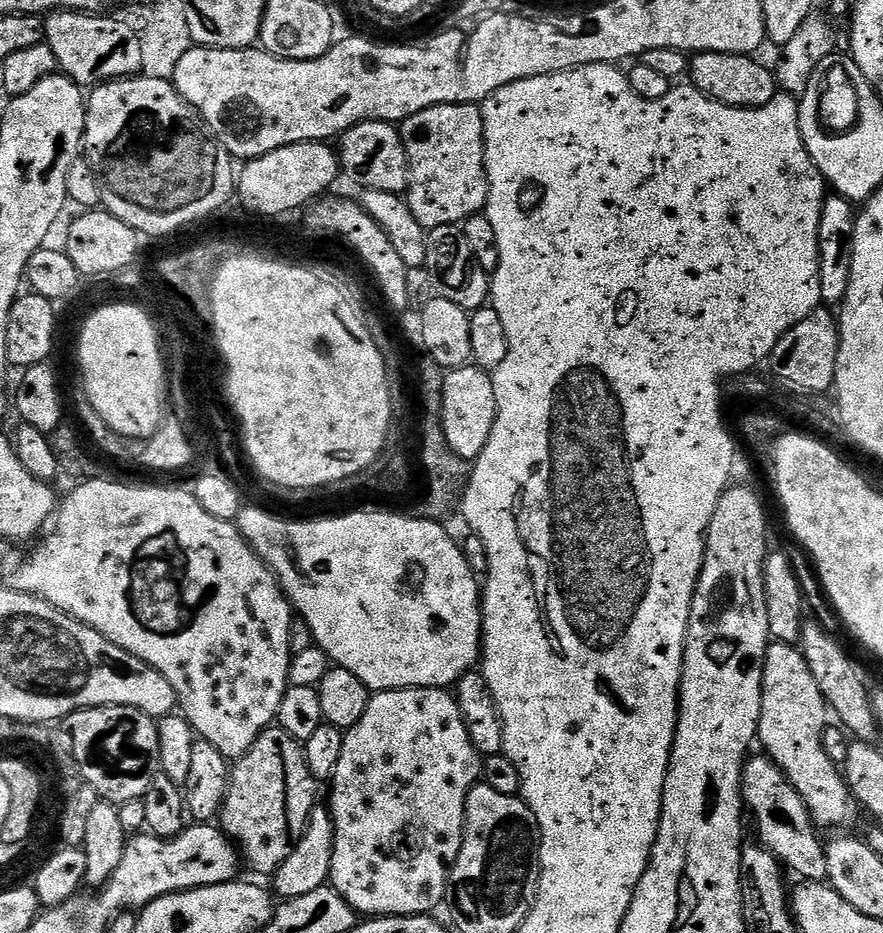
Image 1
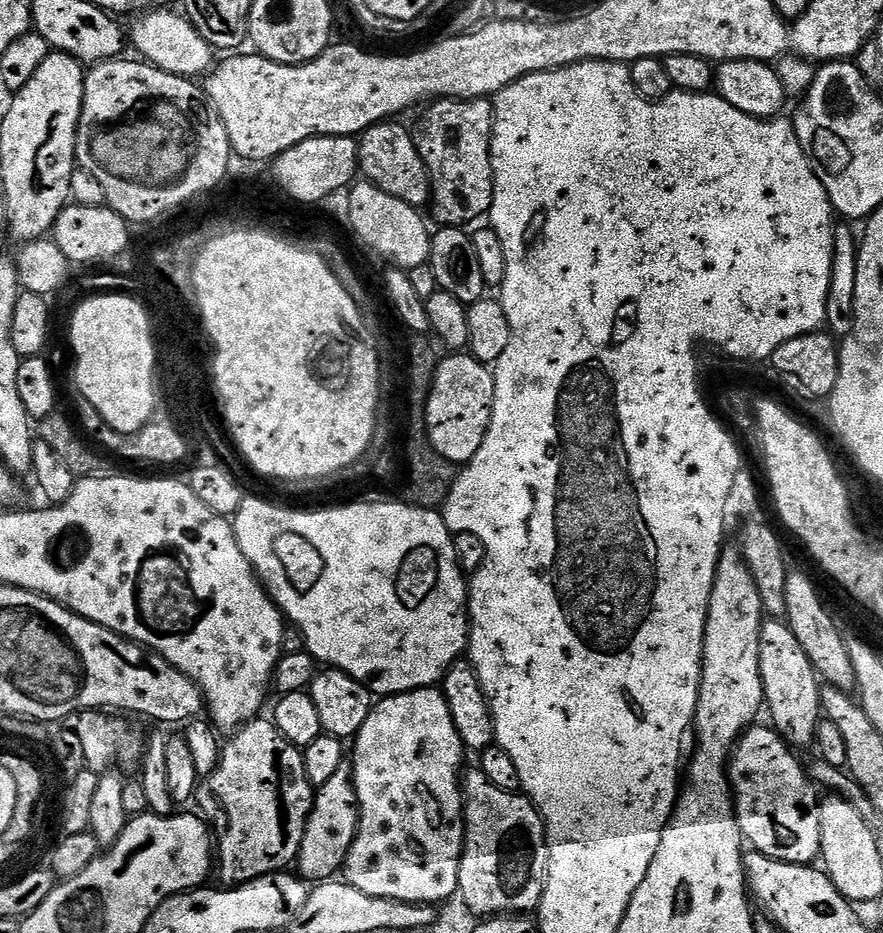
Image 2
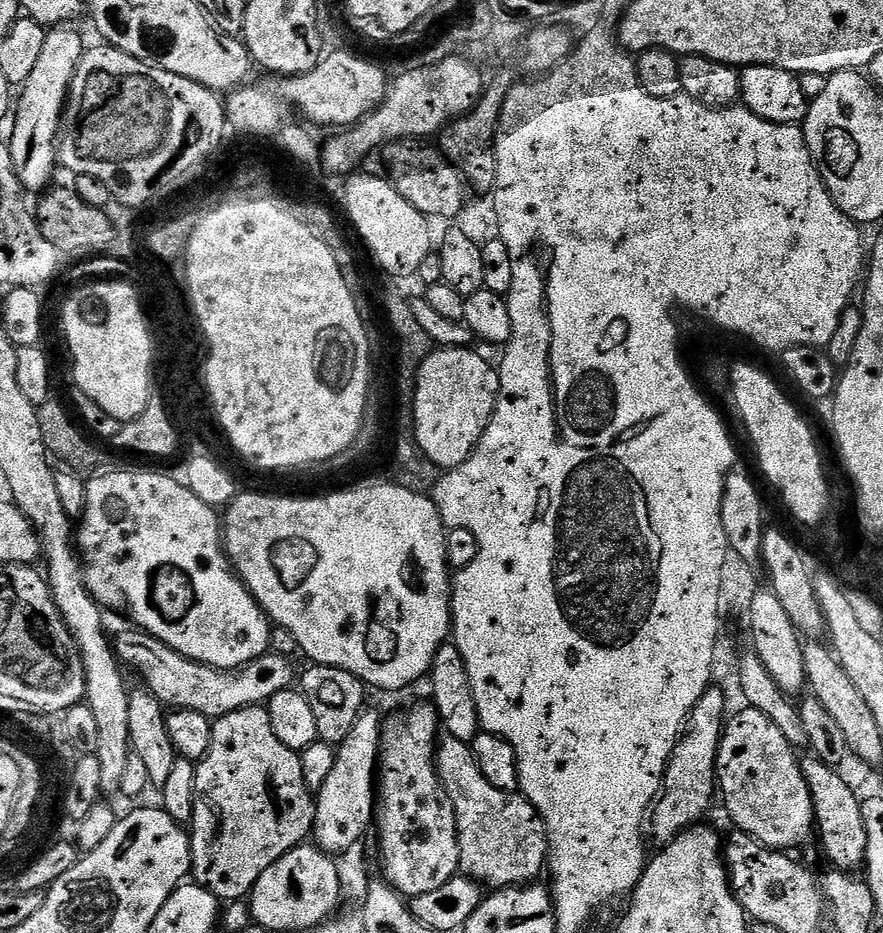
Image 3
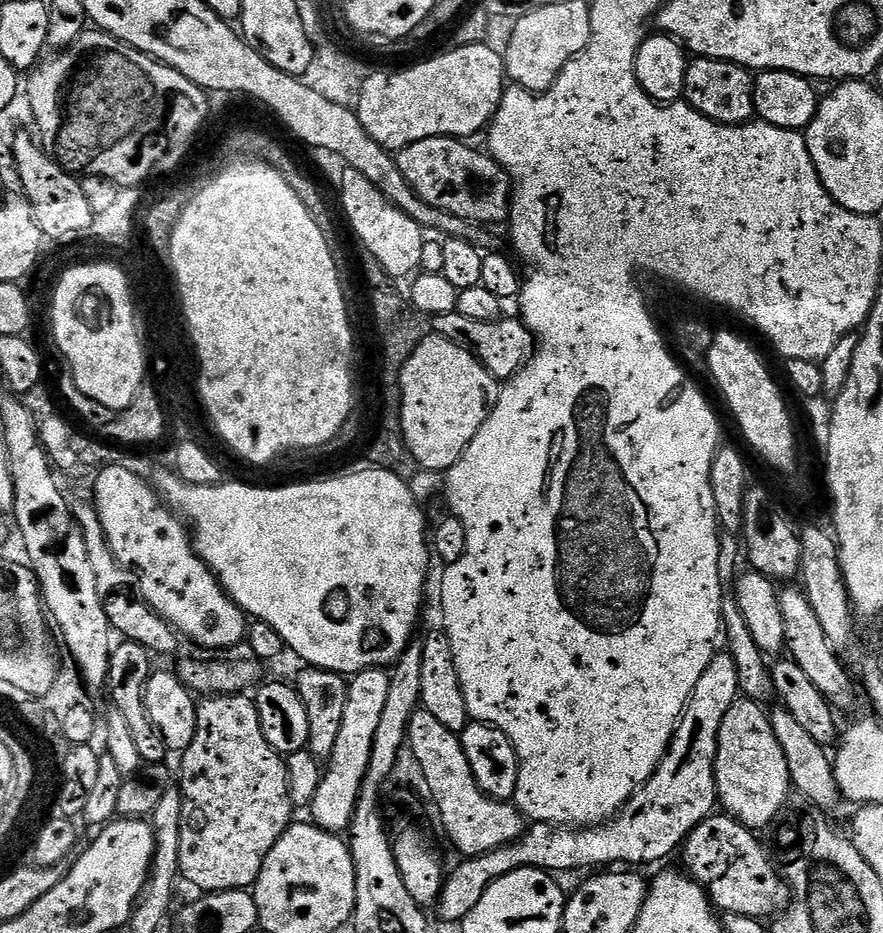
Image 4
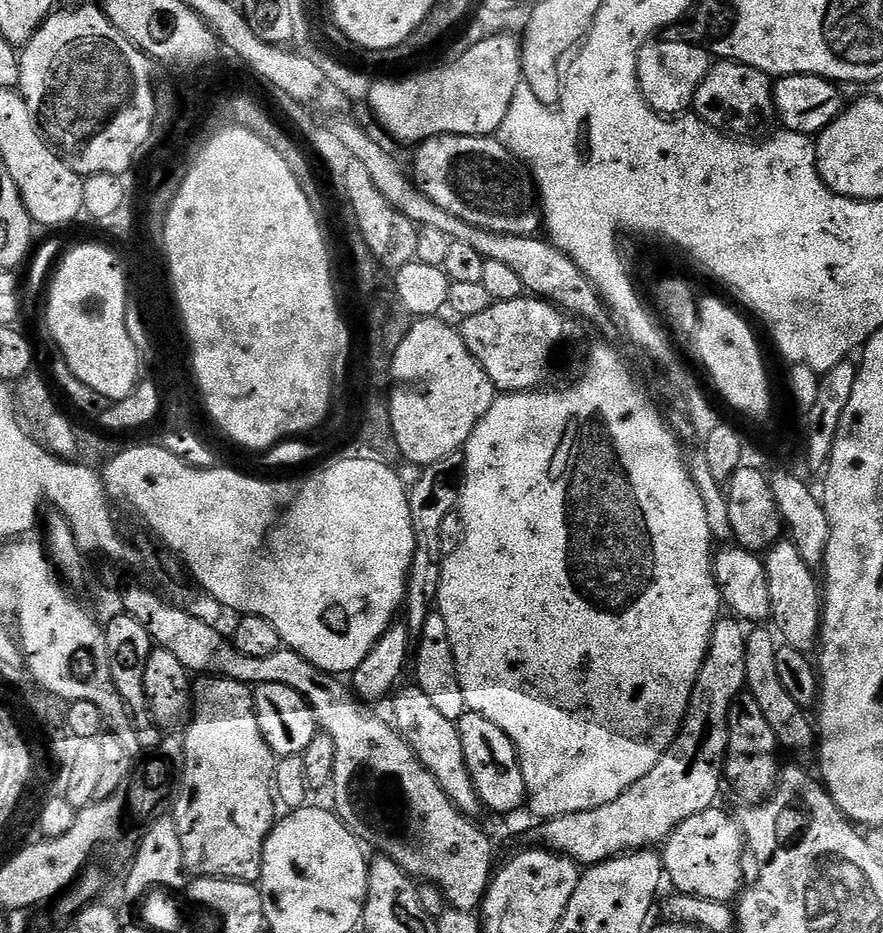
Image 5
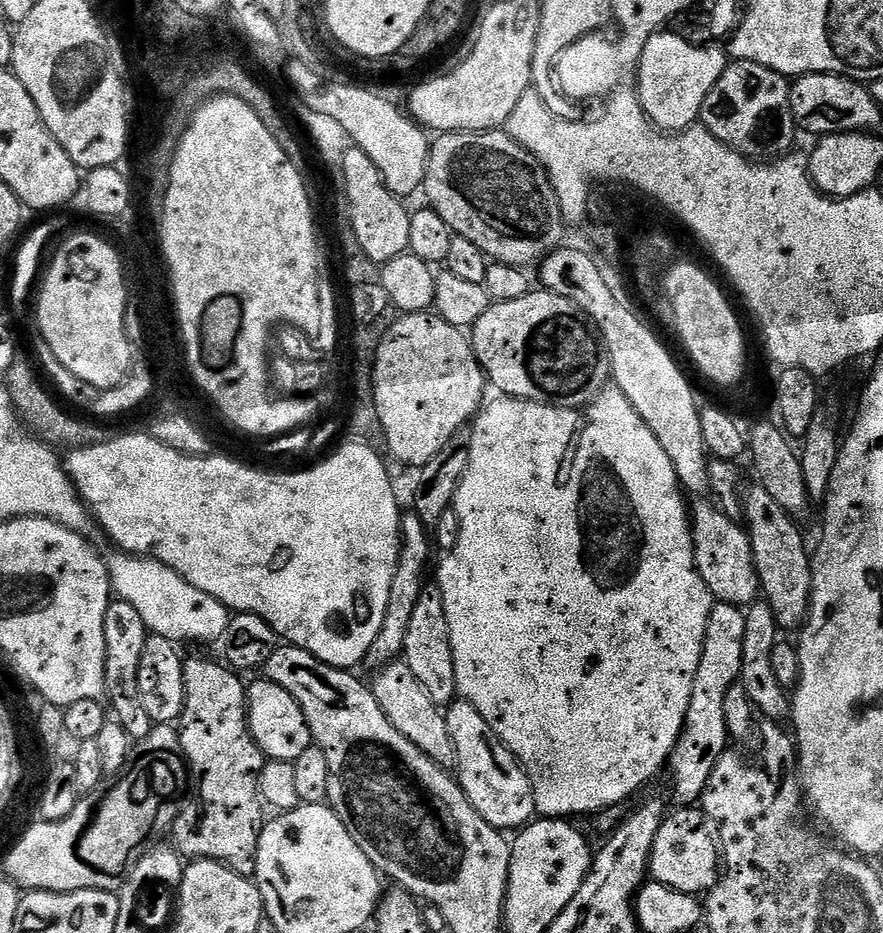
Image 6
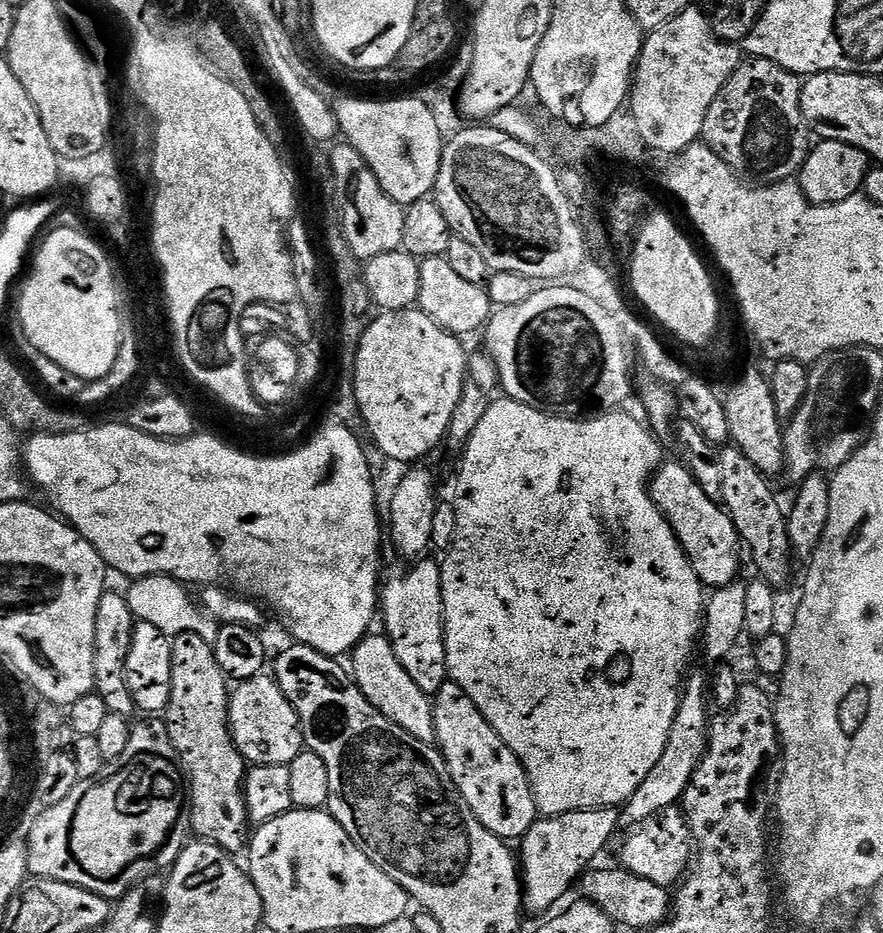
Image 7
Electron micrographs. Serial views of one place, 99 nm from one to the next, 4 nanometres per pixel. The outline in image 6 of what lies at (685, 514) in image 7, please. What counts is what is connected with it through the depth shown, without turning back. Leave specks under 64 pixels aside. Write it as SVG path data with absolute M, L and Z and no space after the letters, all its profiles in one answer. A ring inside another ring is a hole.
M696 498L690 504L692 549L696 568L719 603L747 606L761 595L760 579L754 566L747 531L715 503L707 504L706 500Z

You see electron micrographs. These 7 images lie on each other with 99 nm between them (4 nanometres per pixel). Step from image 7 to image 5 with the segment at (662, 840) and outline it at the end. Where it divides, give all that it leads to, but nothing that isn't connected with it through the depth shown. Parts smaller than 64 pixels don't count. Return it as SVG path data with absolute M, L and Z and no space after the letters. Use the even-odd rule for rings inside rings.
M713 806L686 818L662 845L664 875L667 883L672 883L682 896L696 896L698 899L713 900L728 904L739 897L745 887L744 860L746 864L746 845L739 823L732 820L720 809Z

